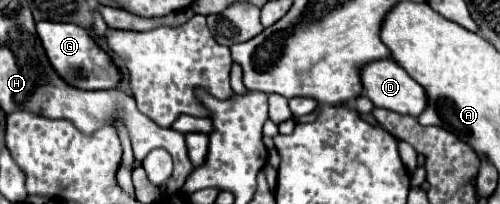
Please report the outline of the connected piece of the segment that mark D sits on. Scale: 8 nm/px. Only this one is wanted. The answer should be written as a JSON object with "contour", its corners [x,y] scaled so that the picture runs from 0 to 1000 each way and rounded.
{"contour":[[[778,284],[750,294],[750,304],[722,324],[718,373],[722,373],[726,461],[750,510],[750,529],[770,529],[770,539],[782,539],[794,559],[814,559],[814,569],[838,569],[854,520],[850,441],[802,324],[794,324]]]}

